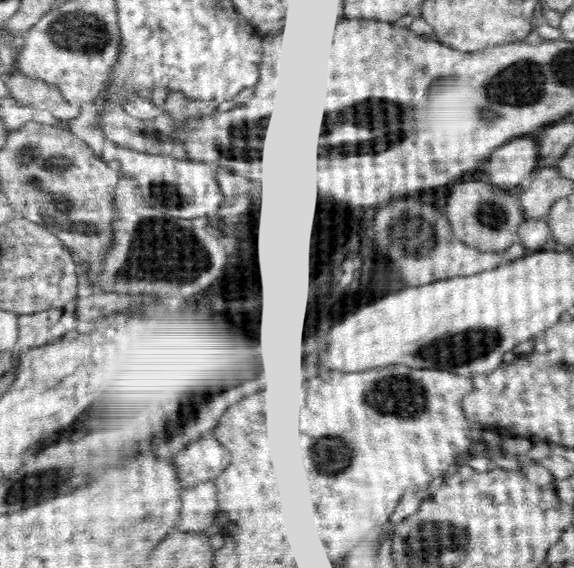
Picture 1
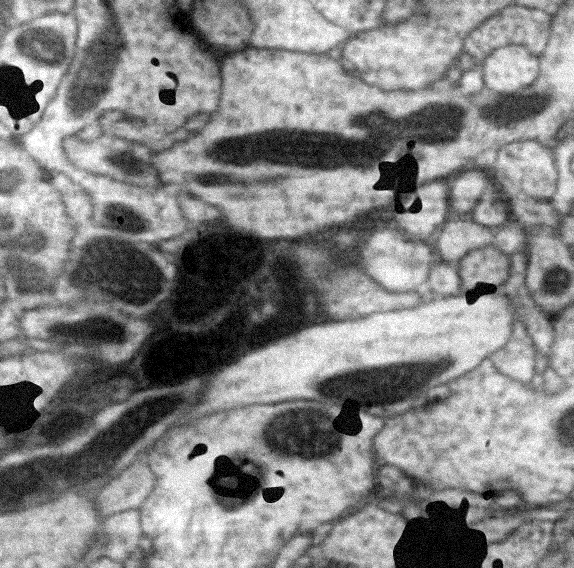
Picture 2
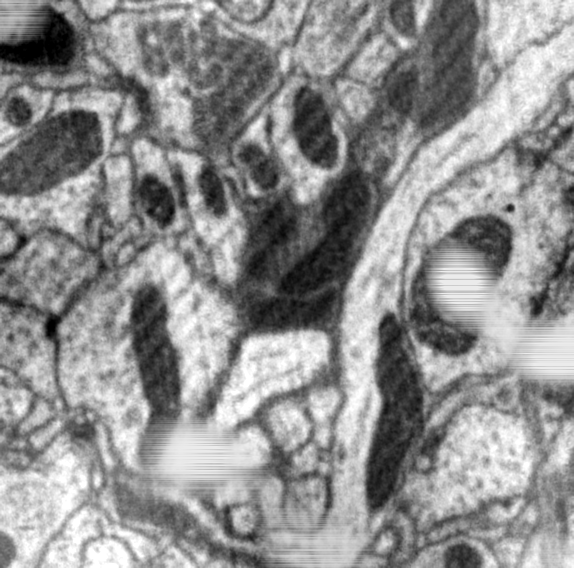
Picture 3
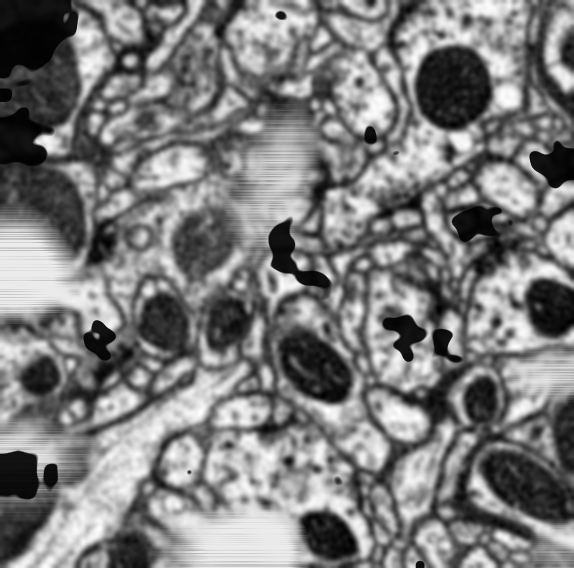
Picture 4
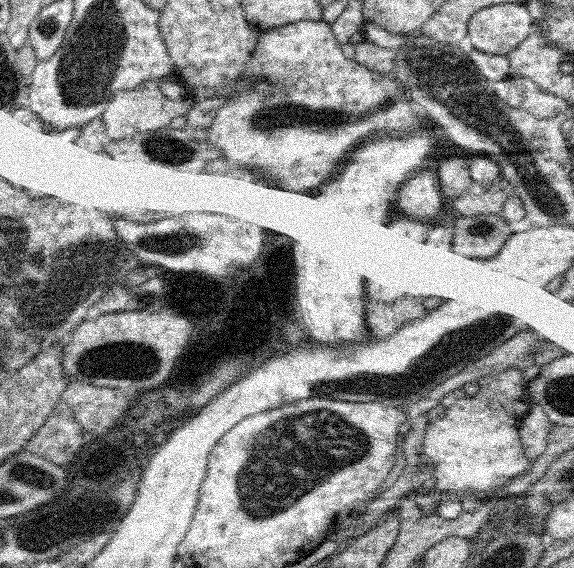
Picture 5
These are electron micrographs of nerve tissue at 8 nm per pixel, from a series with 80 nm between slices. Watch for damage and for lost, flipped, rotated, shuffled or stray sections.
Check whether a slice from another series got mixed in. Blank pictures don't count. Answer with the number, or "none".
4

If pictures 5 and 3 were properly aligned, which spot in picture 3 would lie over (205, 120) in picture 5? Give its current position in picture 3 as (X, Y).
(137, 252)

